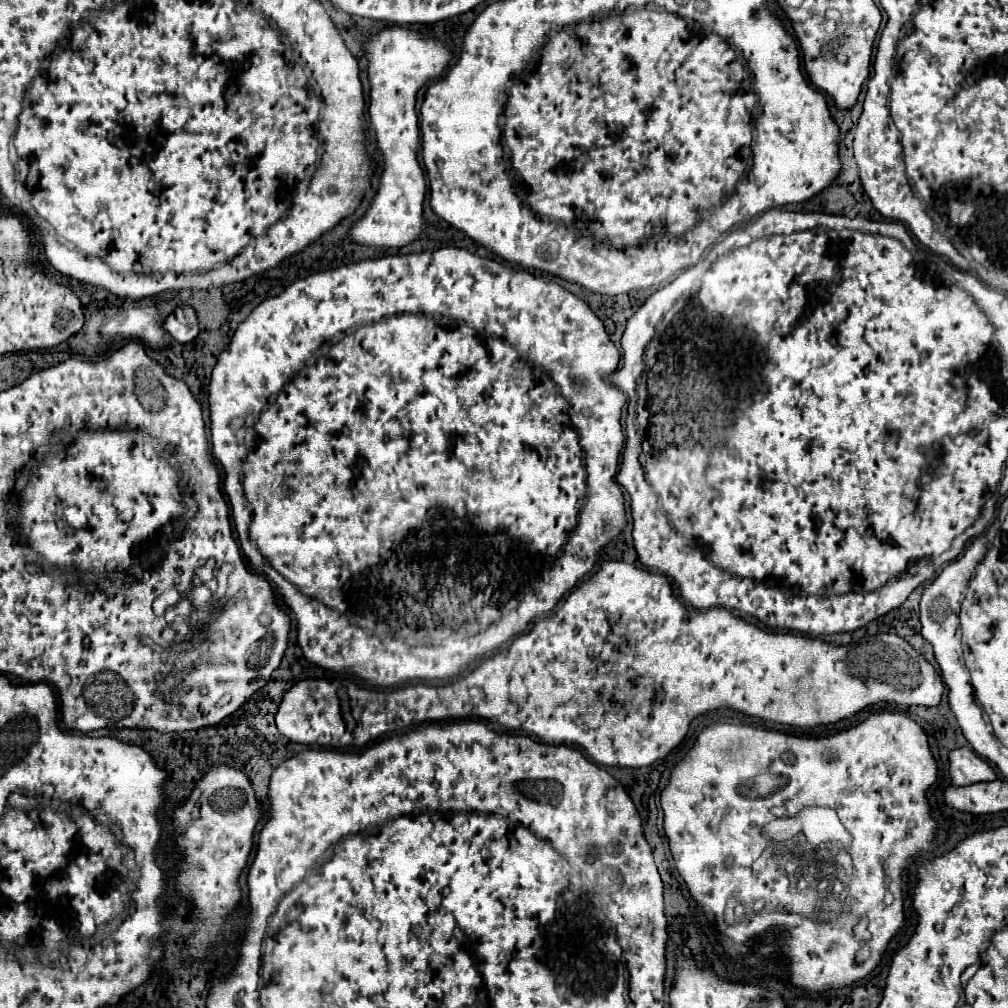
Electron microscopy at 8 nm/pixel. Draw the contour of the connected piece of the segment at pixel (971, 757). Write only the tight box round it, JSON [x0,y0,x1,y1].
[948,748,996,786]

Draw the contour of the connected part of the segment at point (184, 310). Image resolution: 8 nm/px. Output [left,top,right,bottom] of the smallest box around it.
[164,304,198,342]

